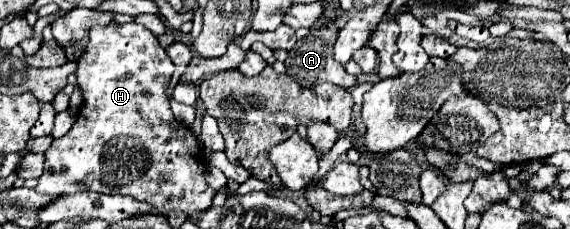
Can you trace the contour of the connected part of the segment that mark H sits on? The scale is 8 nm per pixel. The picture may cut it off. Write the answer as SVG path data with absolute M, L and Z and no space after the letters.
M135 21L131 23L109 23L109 25L97 25L91 29L91 39L89 39L89 45L87 45L87 51L85 55L77 61L77 83L79 87L83 89L83 105L79 109L79 115L77 115L77 121L73 123L73 127L69 129L69 133L65 133L63 137L55 139L53 145L45 151L45 167L43 167L43 175L37 179L37 185L35 185L35 191L37 193L45 193L45 195L61 195L61 193L73 193L73 191L97 191L97 193L103 193L103 195L129 195L137 201L145 201L153 207L159 207L163 211L183 211L183 213L193 213L193 211L205 211L213 197L215 197L215 191L205 183L205 161L201 157L201 145L197 141L197 137L193 135L193 131L181 123L177 123L171 107L169 107L169 97L167 97L167 87L169 87L169 81L171 81L171 75L173 75L173 61L169 59L169 55L165 53L165 49L159 45L157 37L145 27L145 25L139 25Z

